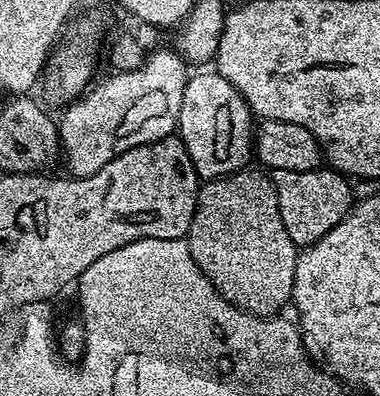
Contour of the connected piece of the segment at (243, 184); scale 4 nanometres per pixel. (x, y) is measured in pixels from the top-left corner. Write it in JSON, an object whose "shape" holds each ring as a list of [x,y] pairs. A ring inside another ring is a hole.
{"shape":[[[252,170],[209,179],[201,186],[186,242],[198,269],[230,305],[251,315],[276,317],[292,297],[298,248],[282,225],[275,183],[263,170]]]}

